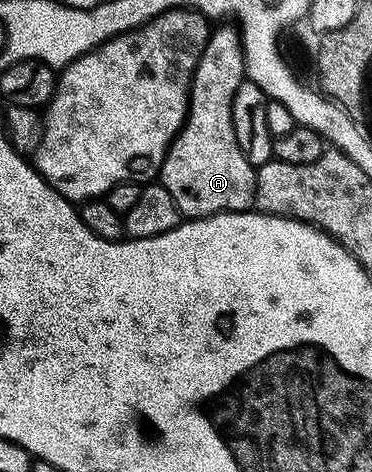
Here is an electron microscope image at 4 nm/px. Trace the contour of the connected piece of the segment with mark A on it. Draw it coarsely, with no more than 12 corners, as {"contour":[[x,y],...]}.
{"contour":[[212,32],[161,184],[184,218],[250,213],[257,169],[233,127],[249,77]]}

